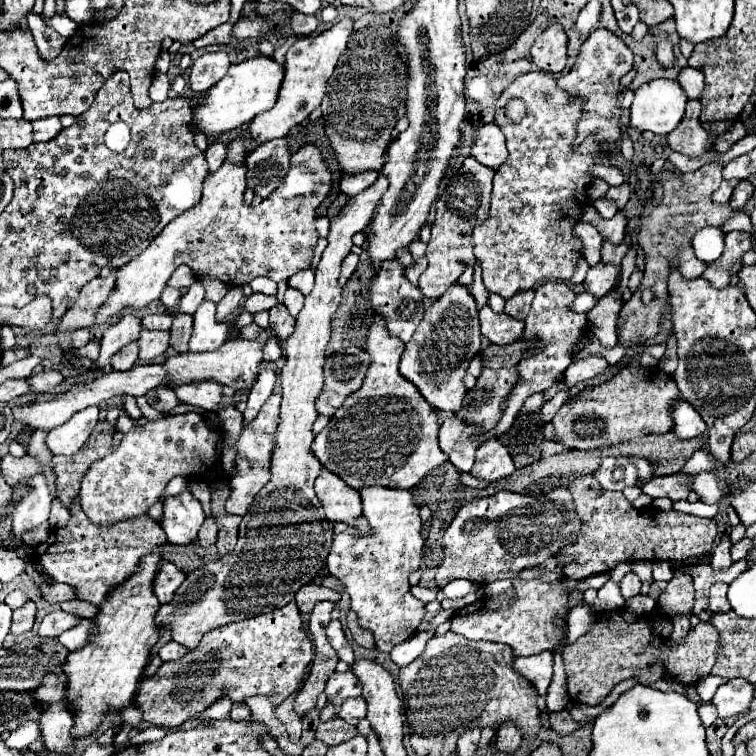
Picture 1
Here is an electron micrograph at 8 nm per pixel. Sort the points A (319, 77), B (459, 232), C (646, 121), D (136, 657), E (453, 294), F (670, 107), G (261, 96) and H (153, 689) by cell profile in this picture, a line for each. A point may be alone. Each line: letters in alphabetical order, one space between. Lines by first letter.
A
B
C F
D
E
G
H

